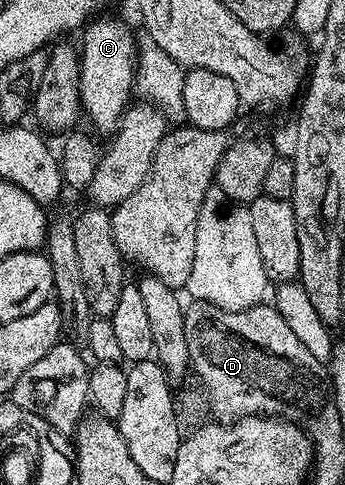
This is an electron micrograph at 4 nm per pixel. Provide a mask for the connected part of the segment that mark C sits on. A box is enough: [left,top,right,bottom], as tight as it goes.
[78,18,140,134]

